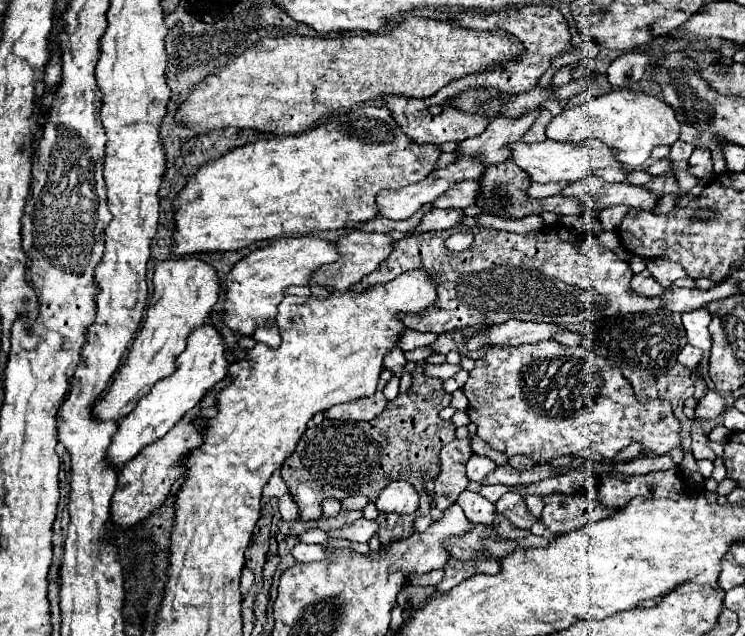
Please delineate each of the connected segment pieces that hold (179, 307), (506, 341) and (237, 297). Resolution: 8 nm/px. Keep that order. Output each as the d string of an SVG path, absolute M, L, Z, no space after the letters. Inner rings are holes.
M168 259L156 261L154 269L154 293L146 309L146 321L138 331L132 349L118 371L108 395L96 403L94 415L98 419L120 421L128 415L140 397L148 395L152 385L174 373L176 357L186 349L186 337L190 329L204 323L212 305L218 301L220 281L216 269L200 259ZM122 415L122 417L116 417Z
M510 319L502 325L494 325L488 329L488 333L474 333L472 339L468 339L466 349L476 351L482 345L522 345L522 343L538 343L544 339L552 339L554 335L568 331L560 325L548 325L548 323L526 323Z
M284 237L264 249L252 251L248 257L238 261L226 277L228 293L222 315L224 323L242 335L252 335L256 327L274 325L276 307L284 299L284 291L290 285L308 287L316 269L320 269L322 265L336 263L336 259L336 243L322 237Z

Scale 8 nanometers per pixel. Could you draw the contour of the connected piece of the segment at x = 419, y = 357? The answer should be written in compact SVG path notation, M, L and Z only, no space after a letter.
M416 347L416 349L412 349L412 351L406 351L406 359L420 363L420 361L426 361L428 357L432 357L434 353L436 353L436 351L434 351L432 347Z

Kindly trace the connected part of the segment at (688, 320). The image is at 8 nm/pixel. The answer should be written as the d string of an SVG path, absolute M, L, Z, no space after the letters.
M706 307L682 315L682 323L684 323L686 335L688 335L688 343L692 347L702 349L704 355L708 355L708 349L712 347L712 337L708 333L710 319L712 319L712 315L710 315L710 311Z

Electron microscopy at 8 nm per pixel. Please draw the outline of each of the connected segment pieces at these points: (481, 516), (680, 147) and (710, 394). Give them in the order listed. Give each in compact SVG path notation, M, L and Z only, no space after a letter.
M464 491L464 493L460 493L458 503L460 503L466 517L472 523L490 523L490 521L494 521L494 505L486 497L482 497L480 493Z
M676 141L672 145L670 159L674 161L674 173L688 169L688 157L690 157L690 153L692 153L692 147L688 143L684 143L684 141Z
M706 389L704 397L700 399L700 403L696 407L696 417L698 419L708 419L708 421L716 419L718 415L722 415L724 407L726 407L726 399L722 395L718 395L716 391Z

